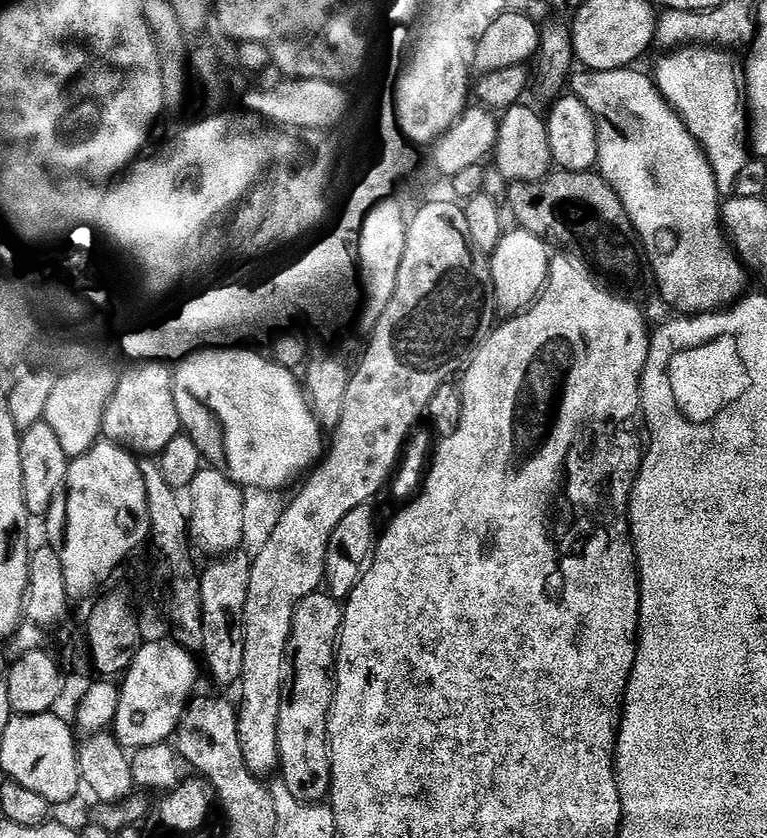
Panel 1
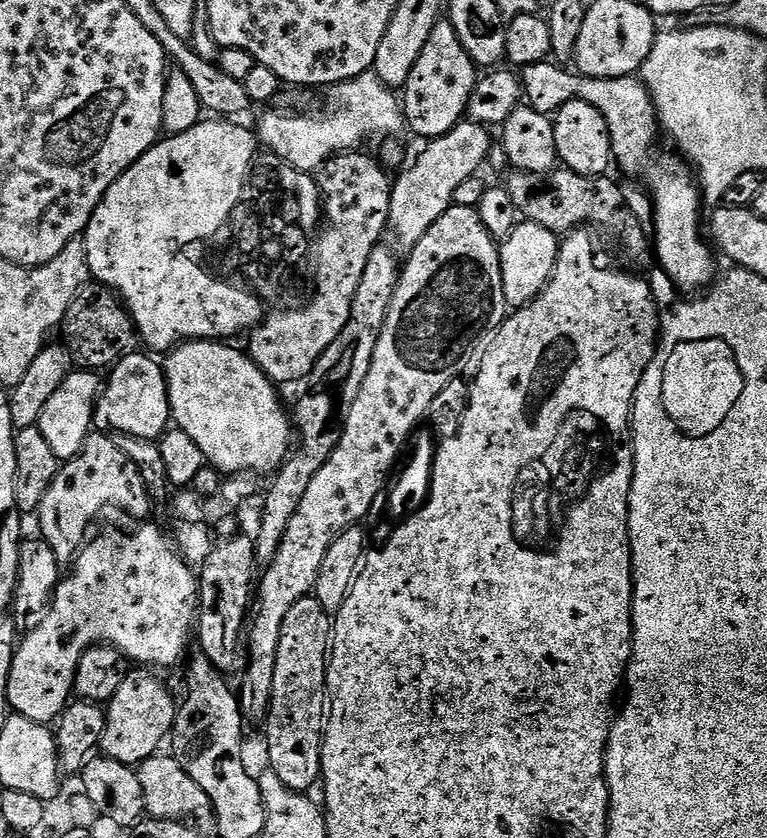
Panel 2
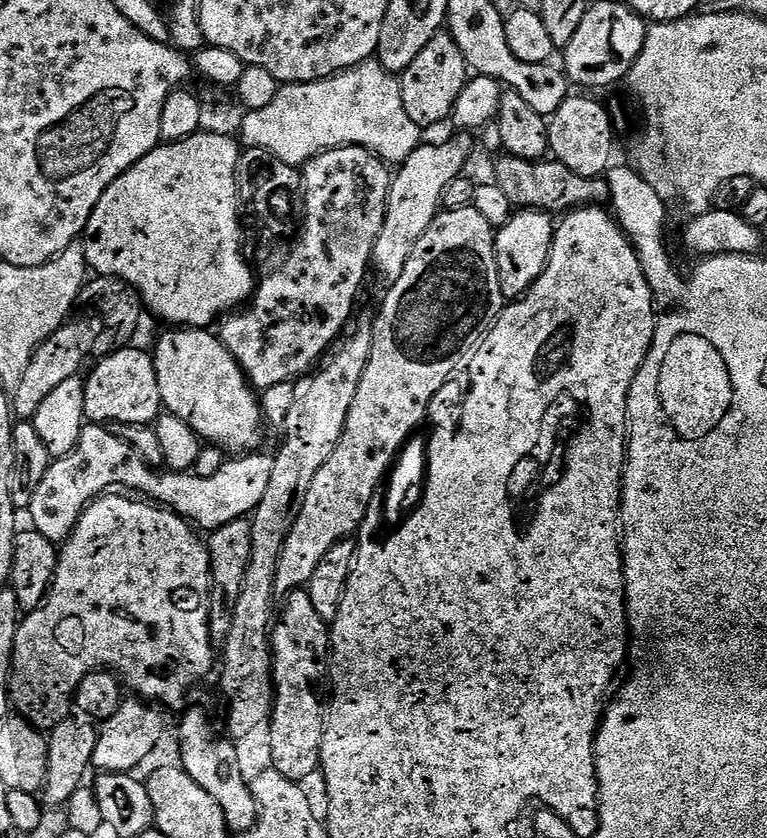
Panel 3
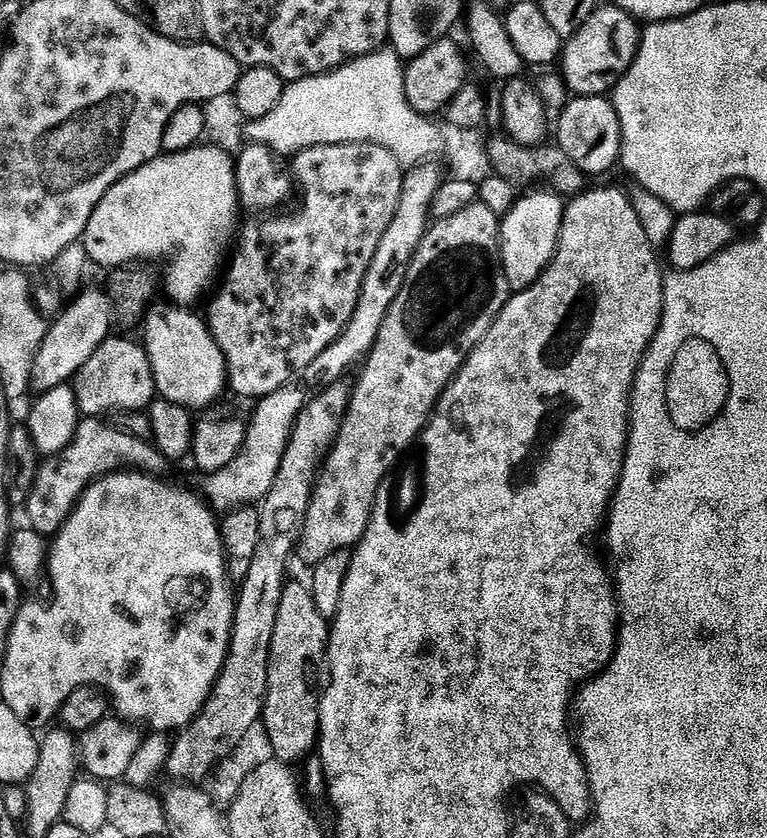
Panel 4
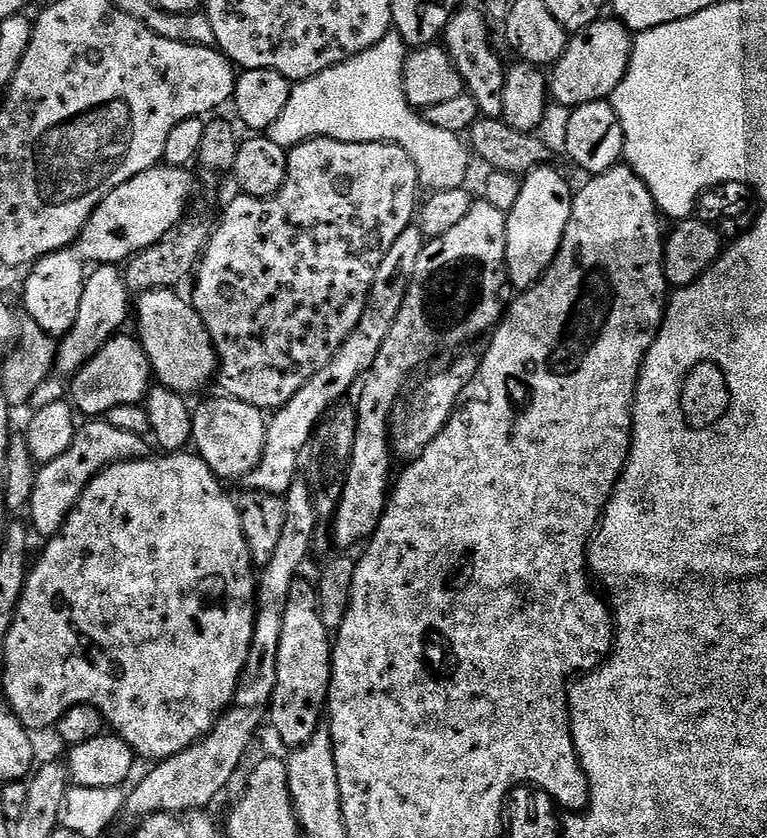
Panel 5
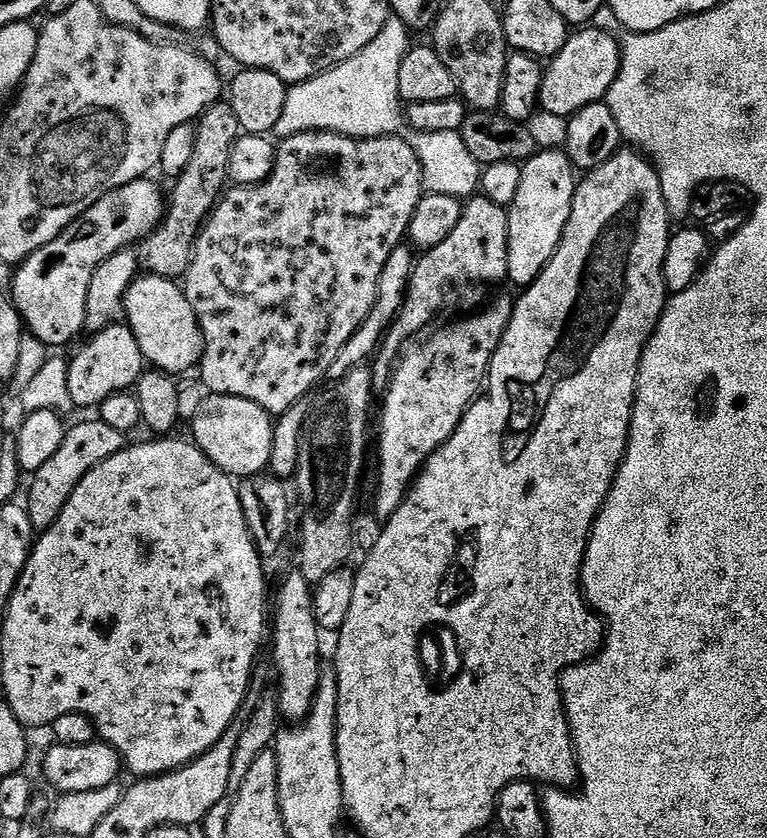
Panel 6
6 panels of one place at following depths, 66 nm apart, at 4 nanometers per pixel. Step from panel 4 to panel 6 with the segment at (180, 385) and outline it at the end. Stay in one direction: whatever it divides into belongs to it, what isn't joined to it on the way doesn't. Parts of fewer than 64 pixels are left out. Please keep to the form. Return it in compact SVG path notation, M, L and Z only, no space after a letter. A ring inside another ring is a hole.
M140 274L124 295L123 315L128 329L138 338L145 361L153 369L177 374L195 365L202 355L200 324L190 302L186 302L183 287L175 279Z

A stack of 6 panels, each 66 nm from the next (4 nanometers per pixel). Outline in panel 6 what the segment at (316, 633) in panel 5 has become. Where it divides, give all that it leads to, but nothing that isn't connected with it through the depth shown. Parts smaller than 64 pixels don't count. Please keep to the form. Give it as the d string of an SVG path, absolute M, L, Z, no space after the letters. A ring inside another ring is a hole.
M299 570L292 573L280 584L280 593L274 596L274 624L276 629L270 632L270 648L276 659L276 668L280 671L280 714L285 721L299 722L304 720L314 706L314 698L318 694L320 677L320 639L322 633L312 609L313 585Z

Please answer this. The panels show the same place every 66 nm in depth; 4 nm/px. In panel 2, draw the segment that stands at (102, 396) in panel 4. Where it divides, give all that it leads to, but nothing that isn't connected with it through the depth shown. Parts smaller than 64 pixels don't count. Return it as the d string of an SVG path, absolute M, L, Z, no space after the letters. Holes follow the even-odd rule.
M132 350L125 354L107 373L106 383L96 401L96 414L94 424L101 433L119 434L120 436L133 436L159 441L164 433L169 431L172 420L172 408L168 405L168 377L165 369L156 360L143 356L139 350Z

